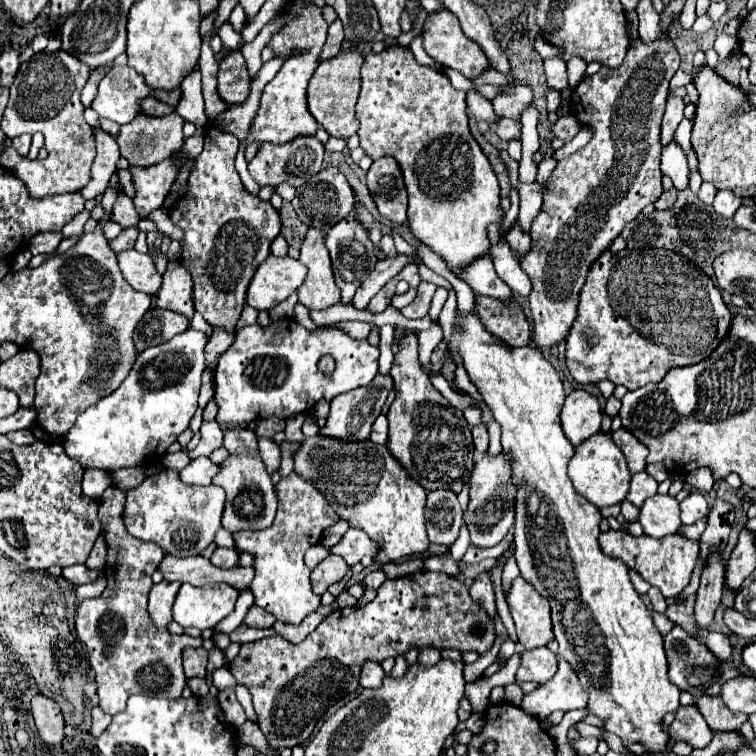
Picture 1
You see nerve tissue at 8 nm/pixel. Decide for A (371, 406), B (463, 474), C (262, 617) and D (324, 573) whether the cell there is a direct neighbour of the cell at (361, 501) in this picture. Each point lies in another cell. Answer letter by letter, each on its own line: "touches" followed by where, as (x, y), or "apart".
A: touches (341, 438)
B: touches (405, 468)
C: apart
D: apart

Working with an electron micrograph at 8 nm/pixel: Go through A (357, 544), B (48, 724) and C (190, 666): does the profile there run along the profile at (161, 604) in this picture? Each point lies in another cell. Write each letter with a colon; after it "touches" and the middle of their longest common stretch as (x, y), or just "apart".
A: apart
B: apart
C: apart

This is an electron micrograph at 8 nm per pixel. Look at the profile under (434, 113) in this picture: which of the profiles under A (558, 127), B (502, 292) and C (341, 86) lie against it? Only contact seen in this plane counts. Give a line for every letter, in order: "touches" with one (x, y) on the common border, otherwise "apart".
A: apart
B: touches (472, 261)
C: touches (358, 96)

